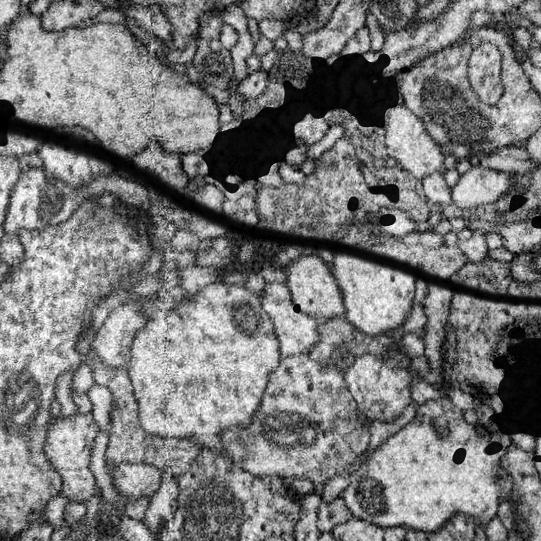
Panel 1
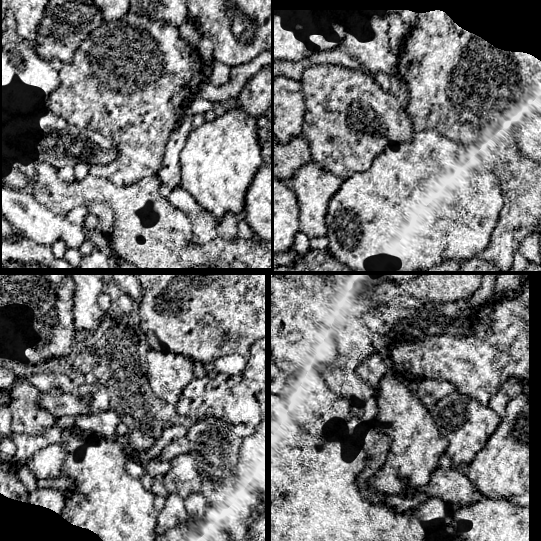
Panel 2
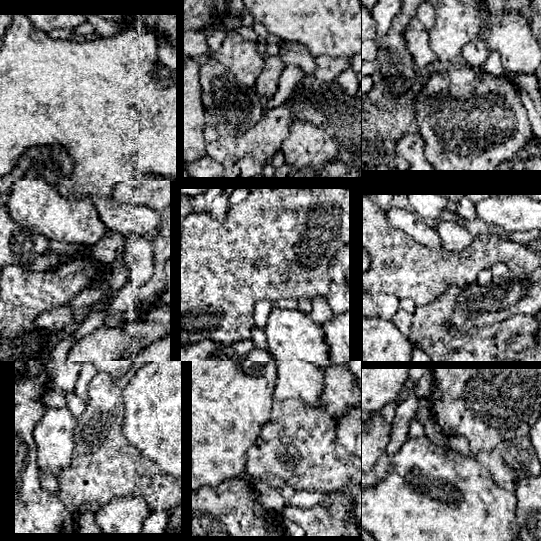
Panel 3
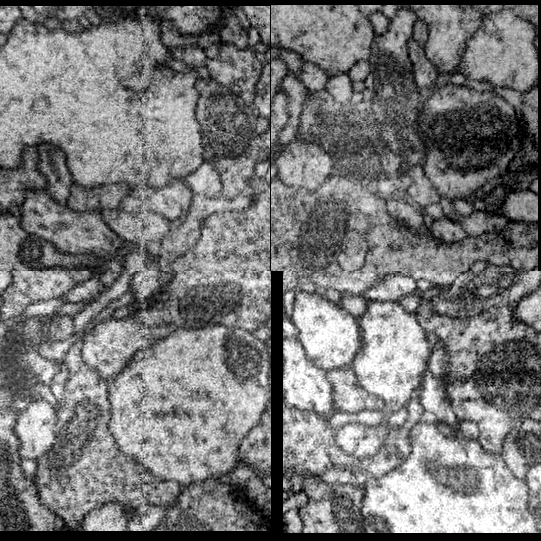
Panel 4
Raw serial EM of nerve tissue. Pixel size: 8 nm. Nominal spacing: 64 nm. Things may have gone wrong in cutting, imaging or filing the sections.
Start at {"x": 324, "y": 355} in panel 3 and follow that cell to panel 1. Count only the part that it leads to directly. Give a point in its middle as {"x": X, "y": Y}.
{"x": 315, "y": 290}

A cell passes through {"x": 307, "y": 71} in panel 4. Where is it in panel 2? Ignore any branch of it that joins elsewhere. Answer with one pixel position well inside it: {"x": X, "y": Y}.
{"x": 104, "y": 423}

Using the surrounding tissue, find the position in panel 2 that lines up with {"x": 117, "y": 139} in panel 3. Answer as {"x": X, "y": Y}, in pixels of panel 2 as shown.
{"x": 317, "y": 470}

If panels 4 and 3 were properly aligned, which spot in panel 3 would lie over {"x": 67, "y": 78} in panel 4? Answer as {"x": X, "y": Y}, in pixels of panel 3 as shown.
{"x": 63, "y": 86}

